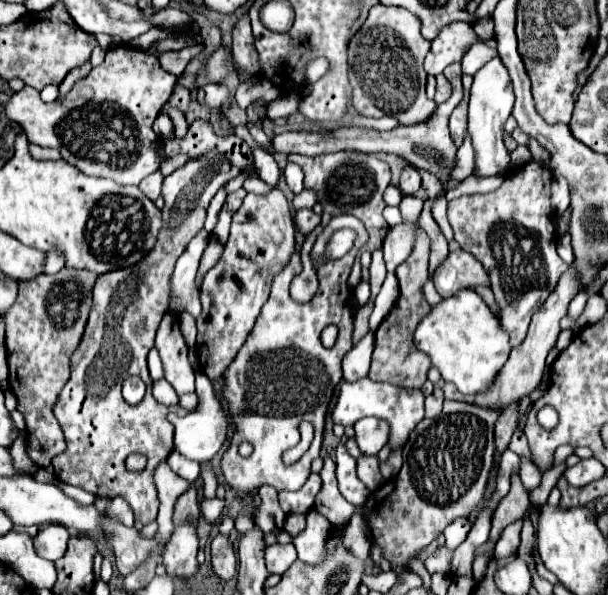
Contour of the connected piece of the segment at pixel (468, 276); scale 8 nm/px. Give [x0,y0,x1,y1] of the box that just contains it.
[432,250,490,298]

